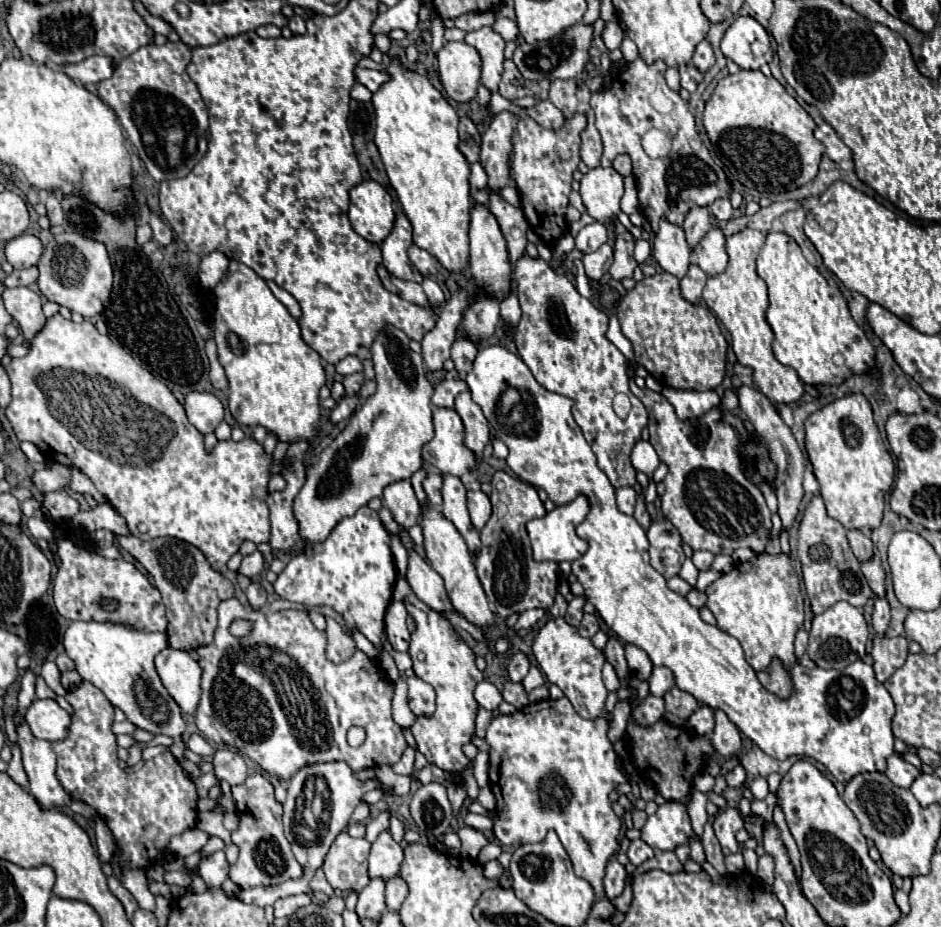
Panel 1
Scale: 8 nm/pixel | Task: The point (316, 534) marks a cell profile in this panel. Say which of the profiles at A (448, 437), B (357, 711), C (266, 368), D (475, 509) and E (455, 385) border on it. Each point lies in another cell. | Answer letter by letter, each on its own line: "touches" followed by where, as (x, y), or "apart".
A: touches (431, 438)
B: apart
C: touches (293, 503)
D: apart
E: touches (431, 396)

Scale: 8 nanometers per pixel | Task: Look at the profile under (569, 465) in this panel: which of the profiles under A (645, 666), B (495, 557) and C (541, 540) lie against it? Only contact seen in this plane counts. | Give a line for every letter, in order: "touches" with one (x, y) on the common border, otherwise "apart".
A: touches (642, 650)
B: touches (520, 479)
C: touches (580, 523)

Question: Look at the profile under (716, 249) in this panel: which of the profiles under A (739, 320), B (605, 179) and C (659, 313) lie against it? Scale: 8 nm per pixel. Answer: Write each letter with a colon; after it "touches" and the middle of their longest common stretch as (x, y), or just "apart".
A: touches (727, 260)
B: apart
C: apart

